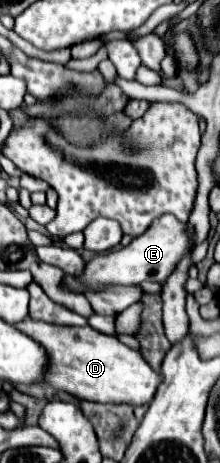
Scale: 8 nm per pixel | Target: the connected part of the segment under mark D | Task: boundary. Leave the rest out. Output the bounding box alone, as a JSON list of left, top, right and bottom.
[16,317,162,407]

